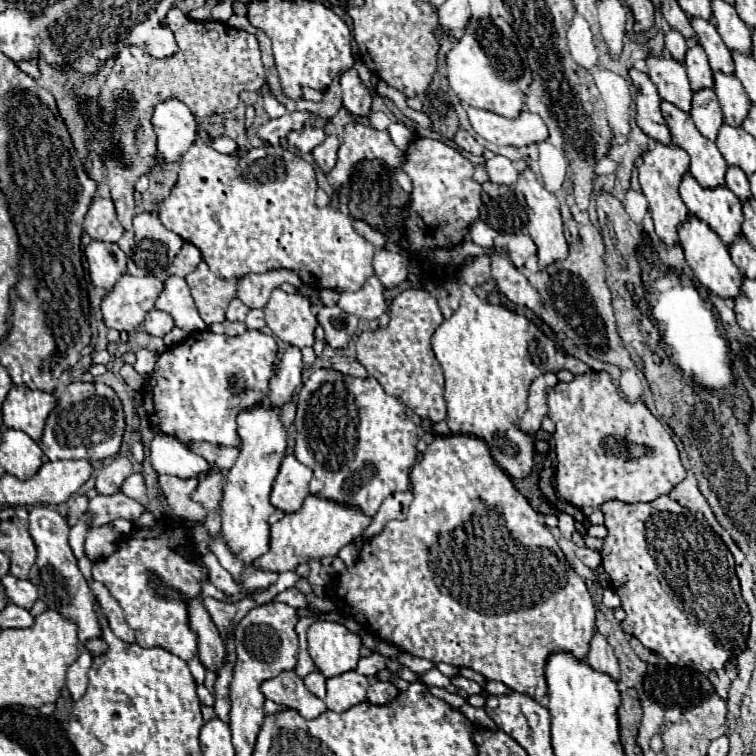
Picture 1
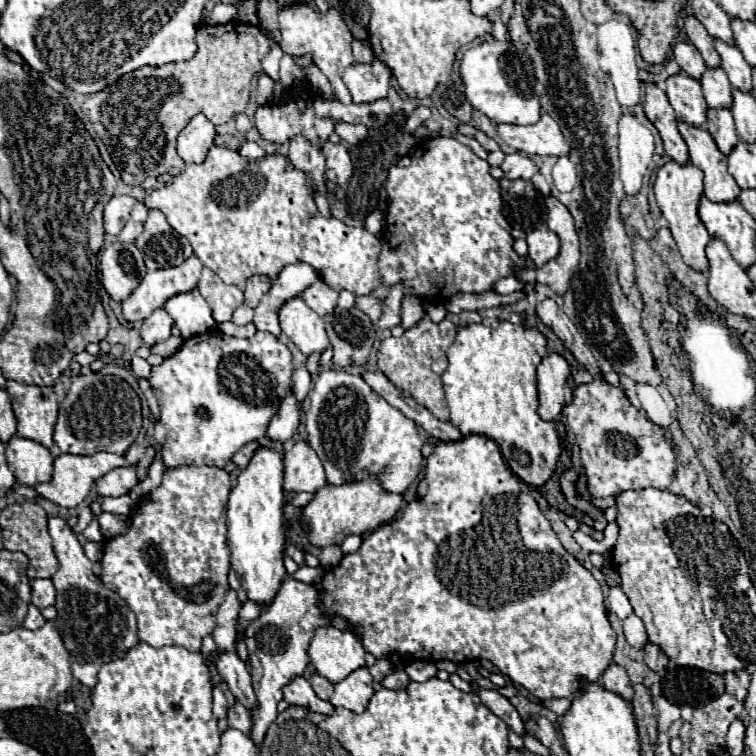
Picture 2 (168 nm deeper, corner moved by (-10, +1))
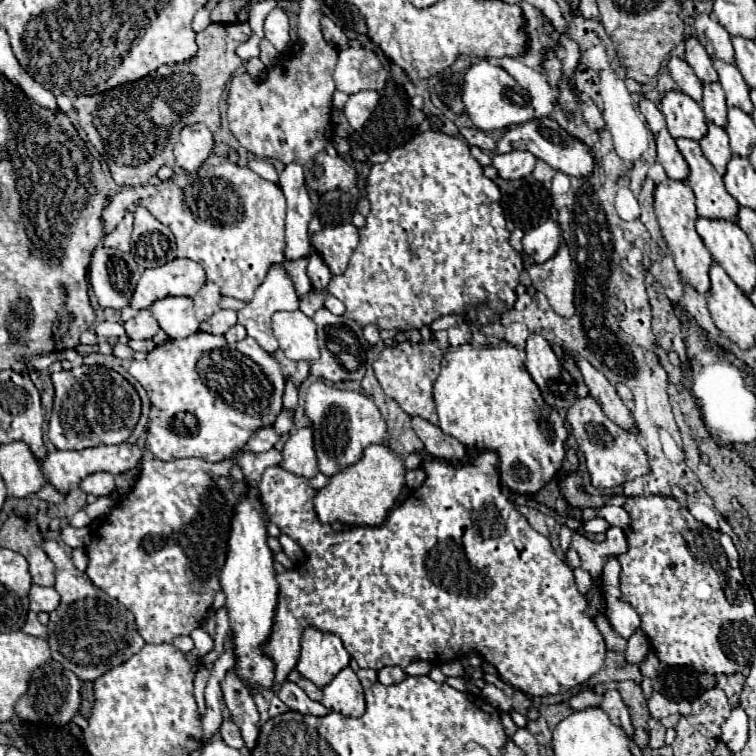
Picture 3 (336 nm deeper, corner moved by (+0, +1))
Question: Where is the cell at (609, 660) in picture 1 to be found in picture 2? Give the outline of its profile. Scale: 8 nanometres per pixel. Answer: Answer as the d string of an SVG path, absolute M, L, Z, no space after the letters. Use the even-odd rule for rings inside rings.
M615 663L609 665L607 671L601 677L601 685L603 685L603 689L617 693L621 699L625 699L627 703L631 703L633 689L631 689L631 681L629 681L629 677L627 677L627 673L625 673L623 667L619 667Z

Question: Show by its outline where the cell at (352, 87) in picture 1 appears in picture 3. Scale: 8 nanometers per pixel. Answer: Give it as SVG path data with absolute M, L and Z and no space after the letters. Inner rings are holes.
M351 47L339 51L339 61L333 71L333 79L337 89L347 95L365 89L381 91L387 81L387 71L373 51Z

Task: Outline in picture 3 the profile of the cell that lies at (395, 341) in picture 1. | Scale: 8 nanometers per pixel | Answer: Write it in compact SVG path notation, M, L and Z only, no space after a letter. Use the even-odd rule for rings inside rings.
M431 337L429 341L421 341L413 345L411 341L401 341L393 347L383 347L383 351L377 355L373 369L375 377L379 379L383 391L399 403L399 407L409 415L419 415L427 419L429 423L437 425L437 411L433 401L433 383L439 375L439 363L441 363L441 349L439 343Z

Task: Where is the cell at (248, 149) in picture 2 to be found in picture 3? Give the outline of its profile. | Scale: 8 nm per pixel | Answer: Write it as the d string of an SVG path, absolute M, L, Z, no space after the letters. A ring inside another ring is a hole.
M249 157L249 159L247 159L247 165L249 165L249 169L253 169L255 173L259 173L263 179L267 179L267 181L273 181L273 183L277 183L277 181L279 181L275 167L273 167L273 165L271 165L267 159Z

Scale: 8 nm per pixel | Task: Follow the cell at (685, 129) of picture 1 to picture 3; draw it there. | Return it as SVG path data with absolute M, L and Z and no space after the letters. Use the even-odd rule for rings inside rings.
M677 139L677 147L689 165L687 183L697 197L697 213L707 219L737 219L737 201L729 197L723 177L709 165L701 147L693 139Z

